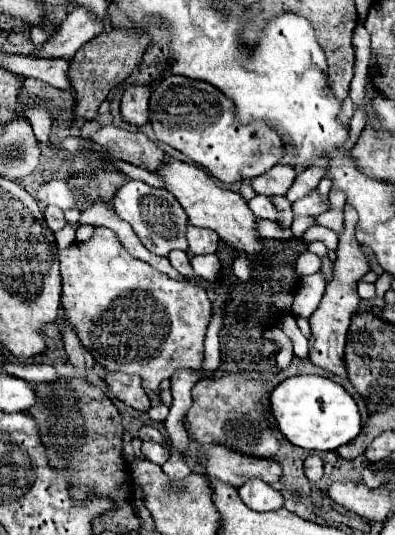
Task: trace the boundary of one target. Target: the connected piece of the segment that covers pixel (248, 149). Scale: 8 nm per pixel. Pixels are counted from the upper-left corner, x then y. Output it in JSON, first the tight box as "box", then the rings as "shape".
{"box":[149,75,283,183],"shape":[[[165,75],[153,87],[149,121],[159,141],[181,151],[221,183],[235,183],[263,175],[273,165],[281,163],[283,157],[283,143],[271,127],[265,123],[237,123],[231,99],[223,97],[221,91],[205,81]]]}

